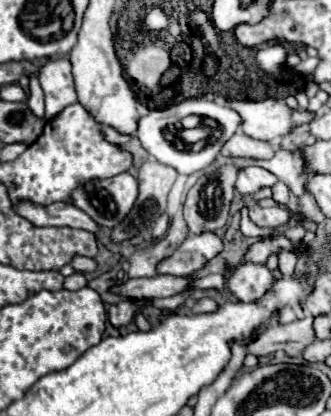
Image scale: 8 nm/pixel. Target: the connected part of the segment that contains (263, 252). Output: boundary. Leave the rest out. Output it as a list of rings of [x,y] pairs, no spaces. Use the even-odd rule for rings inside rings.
[[[276,238],[276,240],[260,240],[256,242],[246,254],[244,254],[244,260],[250,260],[250,262],[256,262],[256,264],[264,264],[266,258],[270,254],[278,254],[282,248],[288,248],[292,242],[288,238]]]

